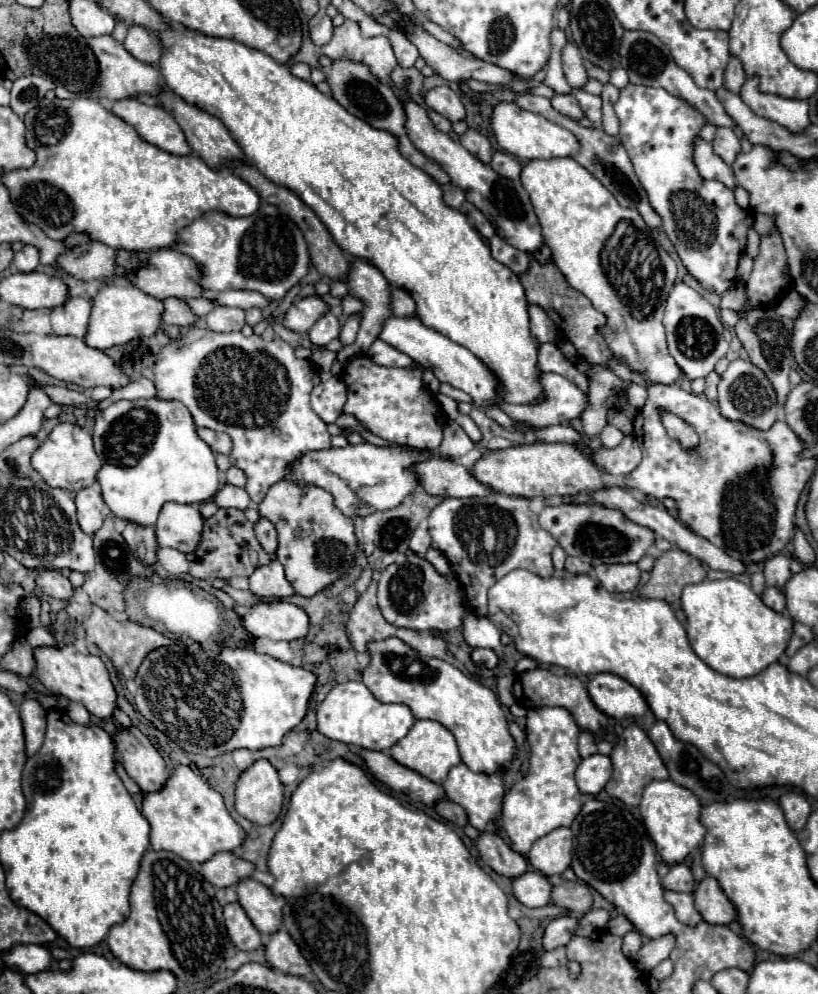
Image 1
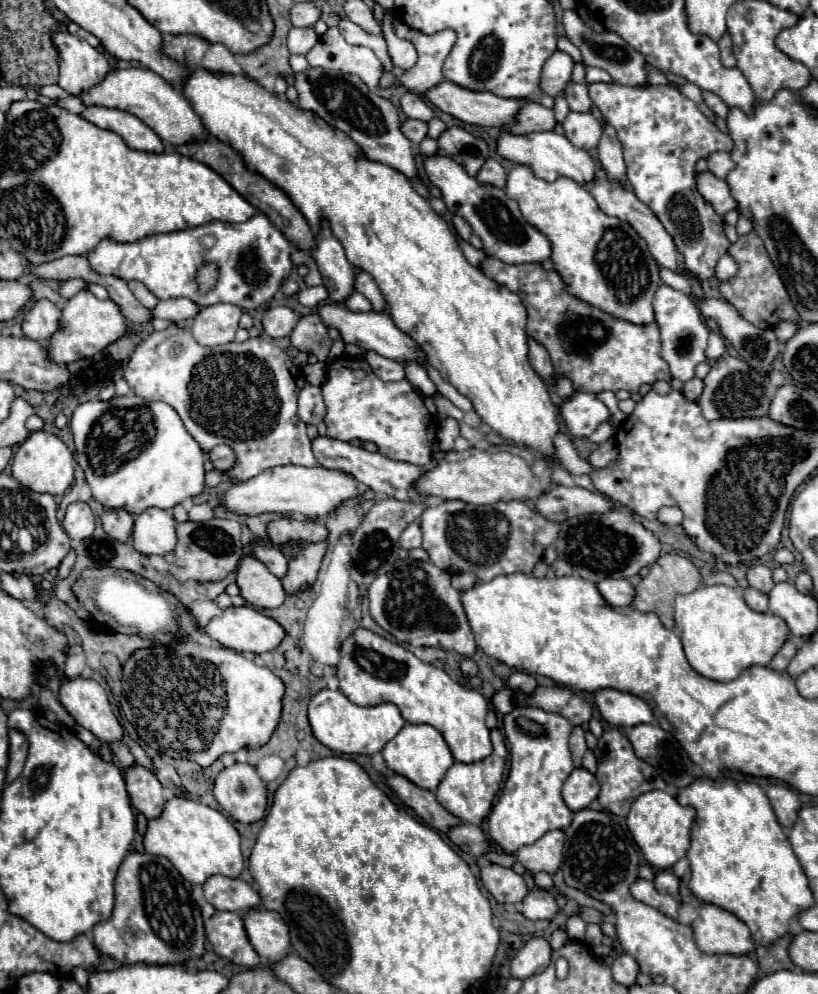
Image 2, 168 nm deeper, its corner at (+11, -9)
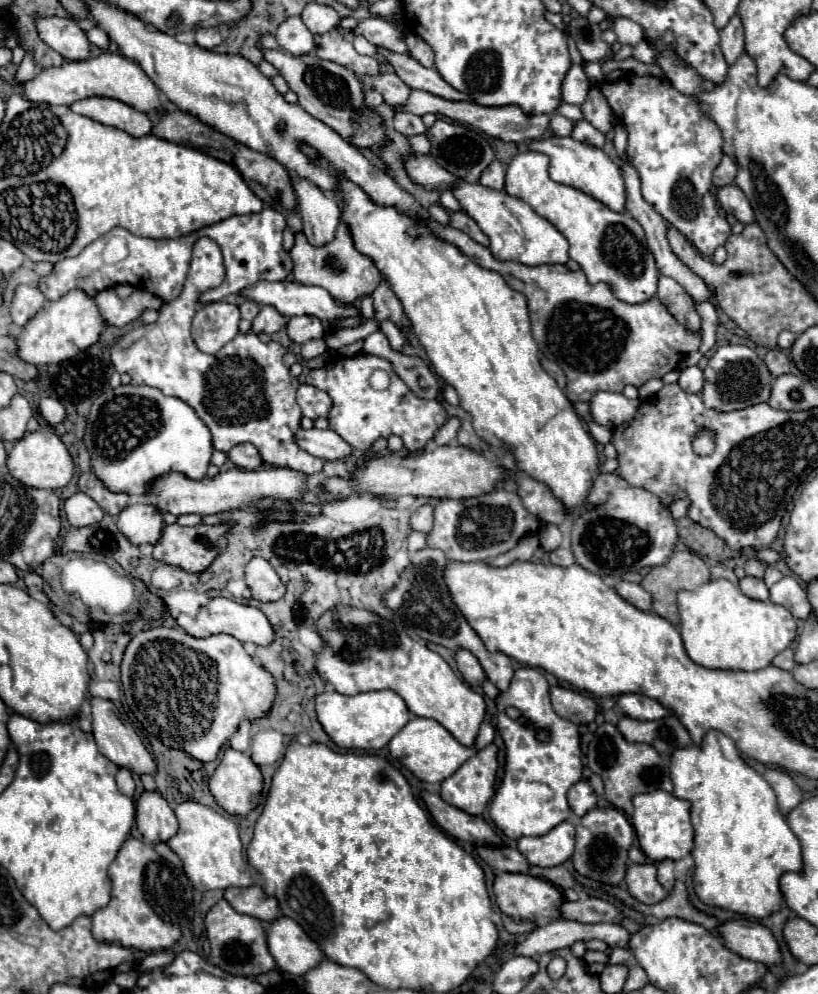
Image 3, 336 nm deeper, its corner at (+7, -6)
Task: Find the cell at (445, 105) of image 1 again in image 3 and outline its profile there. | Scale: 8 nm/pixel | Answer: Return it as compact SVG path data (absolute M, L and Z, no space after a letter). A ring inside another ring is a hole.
M381 73L377 77L361 77L363 89L377 89L391 107L401 107L409 99L411 87L405 85L395 73Z

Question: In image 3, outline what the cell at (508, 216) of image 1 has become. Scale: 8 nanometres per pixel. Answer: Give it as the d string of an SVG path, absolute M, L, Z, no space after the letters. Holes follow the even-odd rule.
M457 179L457 187L453 187L453 195L461 203L465 213L473 217L479 229L489 237L491 241L489 247L495 259L519 261L523 265L565 263L569 259L567 239L547 219L537 215L523 199L511 197L505 189L493 191L489 187L481 187L479 183Z

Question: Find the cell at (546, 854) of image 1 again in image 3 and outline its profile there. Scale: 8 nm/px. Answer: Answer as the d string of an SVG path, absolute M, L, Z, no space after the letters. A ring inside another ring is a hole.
M563 821L541 837L521 837L517 841L517 849L525 855L531 865L555 867L571 857L573 843L575 829L569 821Z

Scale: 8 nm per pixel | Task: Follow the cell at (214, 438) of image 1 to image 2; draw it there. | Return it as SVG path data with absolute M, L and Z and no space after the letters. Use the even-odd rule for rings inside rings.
M225 444L215 446L215 448L209 452L209 458L211 458L211 462L215 464L215 470L221 470L221 472L231 470L233 464L235 464L235 452L233 452L229 446L225 446Z

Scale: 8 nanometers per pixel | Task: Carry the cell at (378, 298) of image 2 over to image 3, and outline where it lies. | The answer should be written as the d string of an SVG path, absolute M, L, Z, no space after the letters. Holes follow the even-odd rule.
M339 223L337 237L325 247L313 247L307 243L303 233L297 233L295 247L291 249L291 259L295 265L293 275L301 285L323 287L325 291L329 291L329 295L335 301L341 301L341 303L353 303L361 295L371 295L377 289L377 285L381 283L381 273L377 271L377 267L373 265L373 261L369 257L361 255L353 247L349 229L343 223Z

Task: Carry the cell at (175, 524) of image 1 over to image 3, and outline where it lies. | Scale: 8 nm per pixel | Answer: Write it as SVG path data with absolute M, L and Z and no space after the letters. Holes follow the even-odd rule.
M133 503L125 507L115 521L133 545L153 545L161 539L161 531L165 529L161 511L157 511L157 507L149 507L149 503Z

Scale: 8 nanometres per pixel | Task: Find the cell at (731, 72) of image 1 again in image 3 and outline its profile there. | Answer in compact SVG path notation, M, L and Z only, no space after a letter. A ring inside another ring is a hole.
M739 15L731 17L727 27L719 31L721 35L721 53L729 65L733 65L743 53L743 27Z

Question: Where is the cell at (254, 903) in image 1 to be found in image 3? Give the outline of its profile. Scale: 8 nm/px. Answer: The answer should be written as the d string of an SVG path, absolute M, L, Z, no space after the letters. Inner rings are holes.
M283 915L267 925L267 947L277 969L285 975L299 977L323 959L319 945L313 943L293 919Z

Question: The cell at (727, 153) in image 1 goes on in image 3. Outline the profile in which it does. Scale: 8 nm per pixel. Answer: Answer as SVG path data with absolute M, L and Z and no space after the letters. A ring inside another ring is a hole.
M723 155L721 163L713 171L713 185L717 185L717 187L729 185L729 183L733 183L735 175L737 175L737 163L735 163L735 159L729 157L729 155Z

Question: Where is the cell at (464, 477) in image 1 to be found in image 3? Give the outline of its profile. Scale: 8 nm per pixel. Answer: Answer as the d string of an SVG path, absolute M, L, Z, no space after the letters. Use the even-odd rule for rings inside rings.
M299 429L297 431L297 445L301 449L305 449L307 453L325 459L325 461L343 461L349 455L353 455L353 447L349 447L349 443L345 443L345 439L341 439L341 435L337 435L335 431L327 429Z

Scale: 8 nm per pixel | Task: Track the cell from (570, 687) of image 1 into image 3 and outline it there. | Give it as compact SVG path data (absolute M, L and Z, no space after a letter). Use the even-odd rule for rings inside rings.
M551 687L551 703L563 719L569 719L577 725L591 723L597 715L597 705L589 695L583 695L565 687Z

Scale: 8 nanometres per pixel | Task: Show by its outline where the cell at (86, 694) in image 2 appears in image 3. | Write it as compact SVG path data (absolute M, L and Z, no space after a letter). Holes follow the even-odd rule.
M91 697L89 707L91 707L91 717L93 717L93 737L95 737L99 751L119 767L127 767L133 773L151 773L153 775L157 771L157 767L155 767L151 753L145 749L145 745L137 737L135 729L131 727L131 723L127 723L119 715L117 707L111 701L101 699L101 697Z

